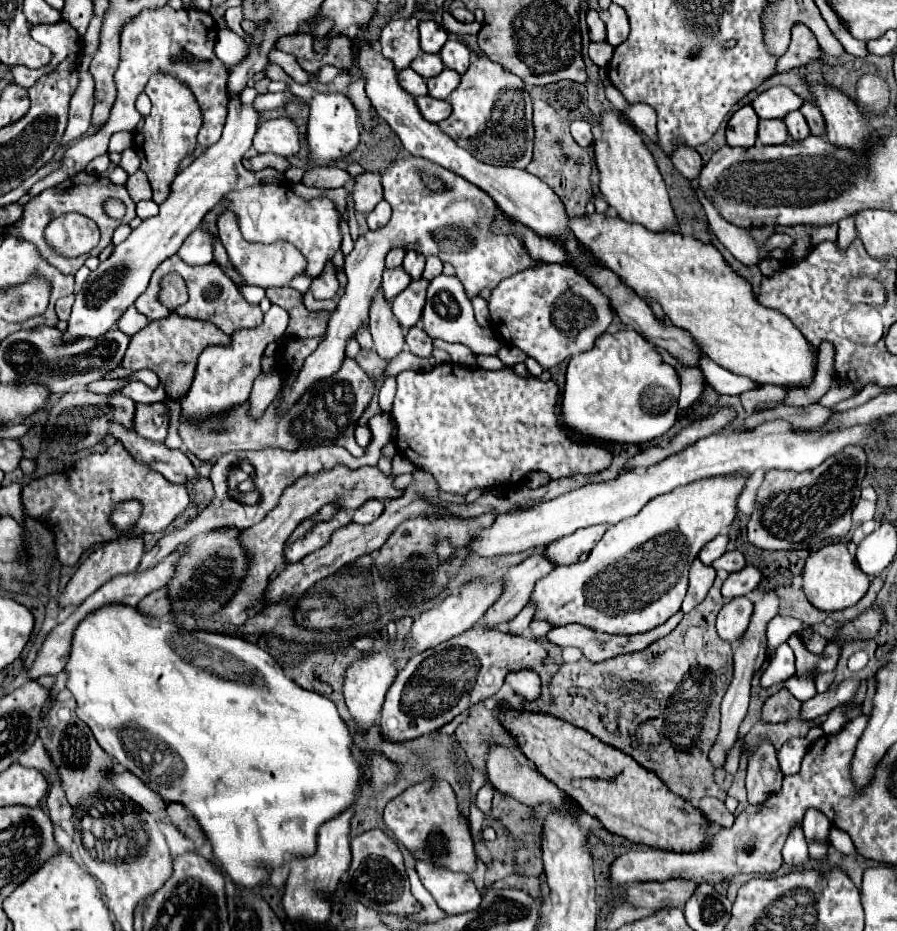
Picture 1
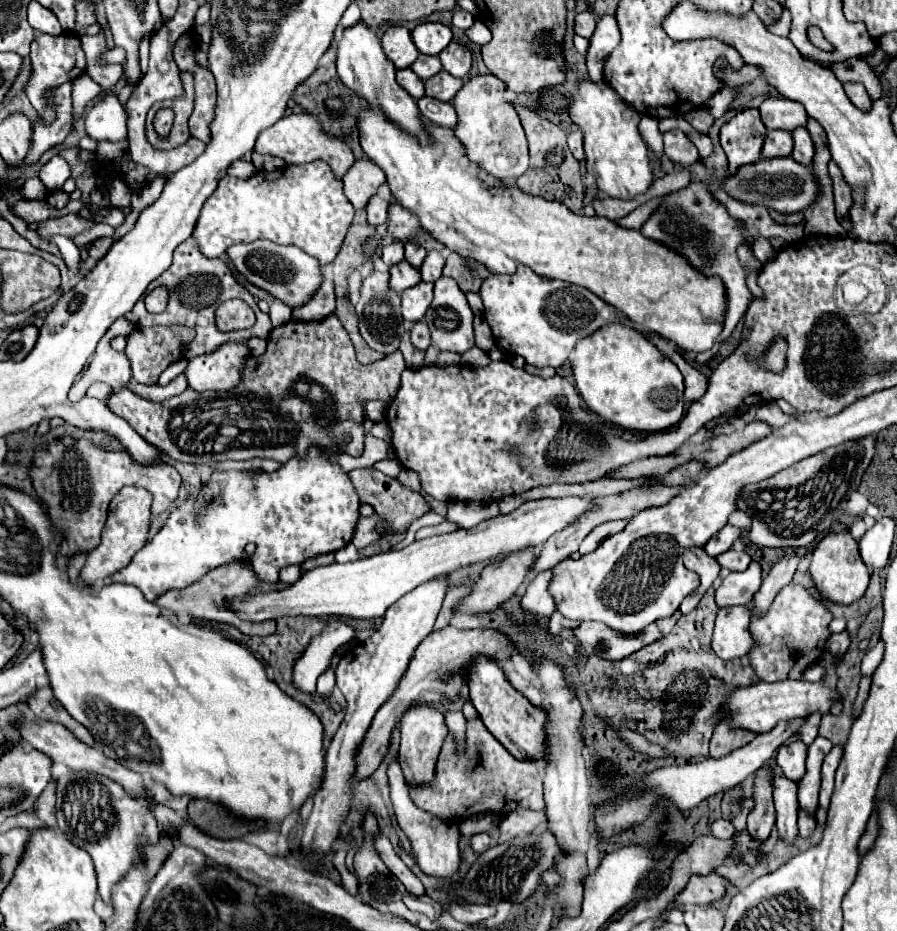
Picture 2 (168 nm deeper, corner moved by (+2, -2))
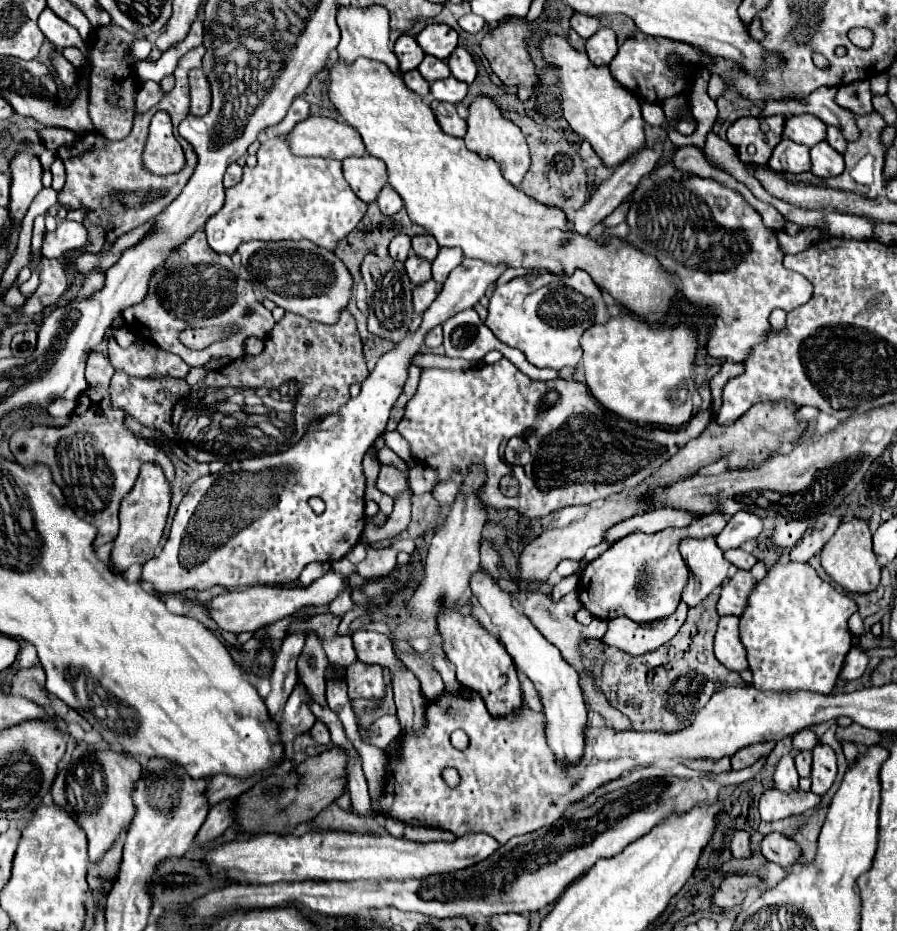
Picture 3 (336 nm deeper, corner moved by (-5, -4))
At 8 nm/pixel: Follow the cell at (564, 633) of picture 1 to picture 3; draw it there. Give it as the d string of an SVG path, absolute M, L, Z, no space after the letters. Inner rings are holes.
M683 601L671 617L663 617L651 623L635 623L627 617L617 617L609 621L609 631L605 633L603 641L629 655L643 655L671 641L681 629L685 617L687 605Z

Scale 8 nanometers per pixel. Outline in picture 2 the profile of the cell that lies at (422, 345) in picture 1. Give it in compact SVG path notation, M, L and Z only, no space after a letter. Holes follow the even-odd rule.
M424 321L414 323L414 327L410 331L410 339L412 339L412 345L416 349L426 351L430 347L430 331L428 331L428 325Z

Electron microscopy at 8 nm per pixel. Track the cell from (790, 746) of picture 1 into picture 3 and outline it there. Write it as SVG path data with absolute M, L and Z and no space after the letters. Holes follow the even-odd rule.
M801 751L795 755L795 765L799 771L799 777L811 775L811 751Z

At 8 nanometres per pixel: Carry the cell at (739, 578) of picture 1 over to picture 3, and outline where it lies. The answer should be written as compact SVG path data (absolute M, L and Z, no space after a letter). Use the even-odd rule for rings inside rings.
M759 561L749 571L737 571L731 579L723 583L723 591L717 603L717 613L723 615L741 615L747 603L747 593L767 575L767 567Z

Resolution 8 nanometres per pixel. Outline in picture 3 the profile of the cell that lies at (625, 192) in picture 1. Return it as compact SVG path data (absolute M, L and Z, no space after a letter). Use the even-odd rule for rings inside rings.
M547 33L541 37L537 47L541 49L545 63L551 65L559 75L563 117L577 135L591 143L593 151L609 169L615 169L623 157L631 157L639 145L645 145L645 121L641 117L639 99L613 79L609 67L595 67L585 51L575 49L563 35L557 33Z

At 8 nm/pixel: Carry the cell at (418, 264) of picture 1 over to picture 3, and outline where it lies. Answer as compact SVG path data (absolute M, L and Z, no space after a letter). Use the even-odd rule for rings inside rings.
M427 233L427 235L415 235L415 237L413 237L413 251L415 251L419 257L425 257L425 259L433 261L433 259L437 257L439 245L437 245L435 237L431 237L429 233Z

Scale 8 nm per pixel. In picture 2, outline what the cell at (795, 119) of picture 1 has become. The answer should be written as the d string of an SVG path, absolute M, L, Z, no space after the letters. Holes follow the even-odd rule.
M796 127L796 129L792 131L792 139L794 139L792 157L794 157L798 163L810 165L810 163L812 163L812 157L814 157L814 145L812 145L812 139L810 139L806 127Z

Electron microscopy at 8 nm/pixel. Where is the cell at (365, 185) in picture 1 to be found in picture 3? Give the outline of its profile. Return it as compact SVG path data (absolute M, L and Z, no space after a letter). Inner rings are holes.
M369 153L363 155L361 159L347 157L347 161L343 161L343 175L351 189L357 193L357 197L365 203L375 201L379 191L387 185L385 163Z

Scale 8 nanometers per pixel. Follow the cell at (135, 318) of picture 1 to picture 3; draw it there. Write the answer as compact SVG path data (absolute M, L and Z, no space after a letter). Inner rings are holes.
M115 339L109 341L109 357L113 367L121 367L131 377L177 377L185 379L189 373L189 365L181 361L181 357L157 349L155 346L138 346L132 344L121 348ZM127 367L127 369L125 369Z

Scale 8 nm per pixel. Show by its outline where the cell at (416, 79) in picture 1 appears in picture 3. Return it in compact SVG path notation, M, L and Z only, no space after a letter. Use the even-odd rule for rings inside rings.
M413 69L413 71L409 71L409 73L403 73L403 81L405 81L405 85L407 85L411 91L415 91L417 95L421 95L421 97L427 97L427 95L429 95L429 83L421 77L421 73L419 73L417 69Z

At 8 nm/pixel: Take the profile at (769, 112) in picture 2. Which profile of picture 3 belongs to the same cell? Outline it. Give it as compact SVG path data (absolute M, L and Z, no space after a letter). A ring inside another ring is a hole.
M793 115L793 117L787 117L787 125L785 125L783 133L795 143L813 147L813 145L825 141L825 137L827 137L825 129L827 129L827 125L823 121L819 121L817 117Z

